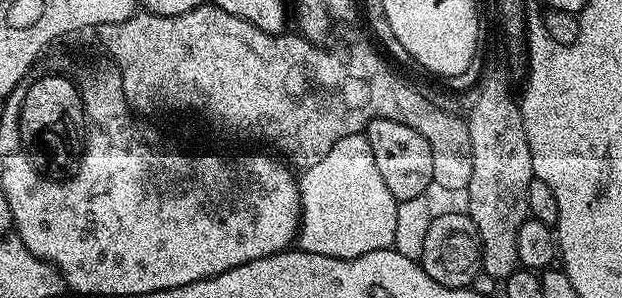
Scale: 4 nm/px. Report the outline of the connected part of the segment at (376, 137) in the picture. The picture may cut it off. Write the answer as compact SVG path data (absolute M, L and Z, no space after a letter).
M374 119L363 130L367 143L371 143L371 155L375 155L375 167L379 167L379 176L387 191L398 201L423 197L427 185L433 181L435 159L431 155L431 143L419 135L407 123L399 123L395 119Z

